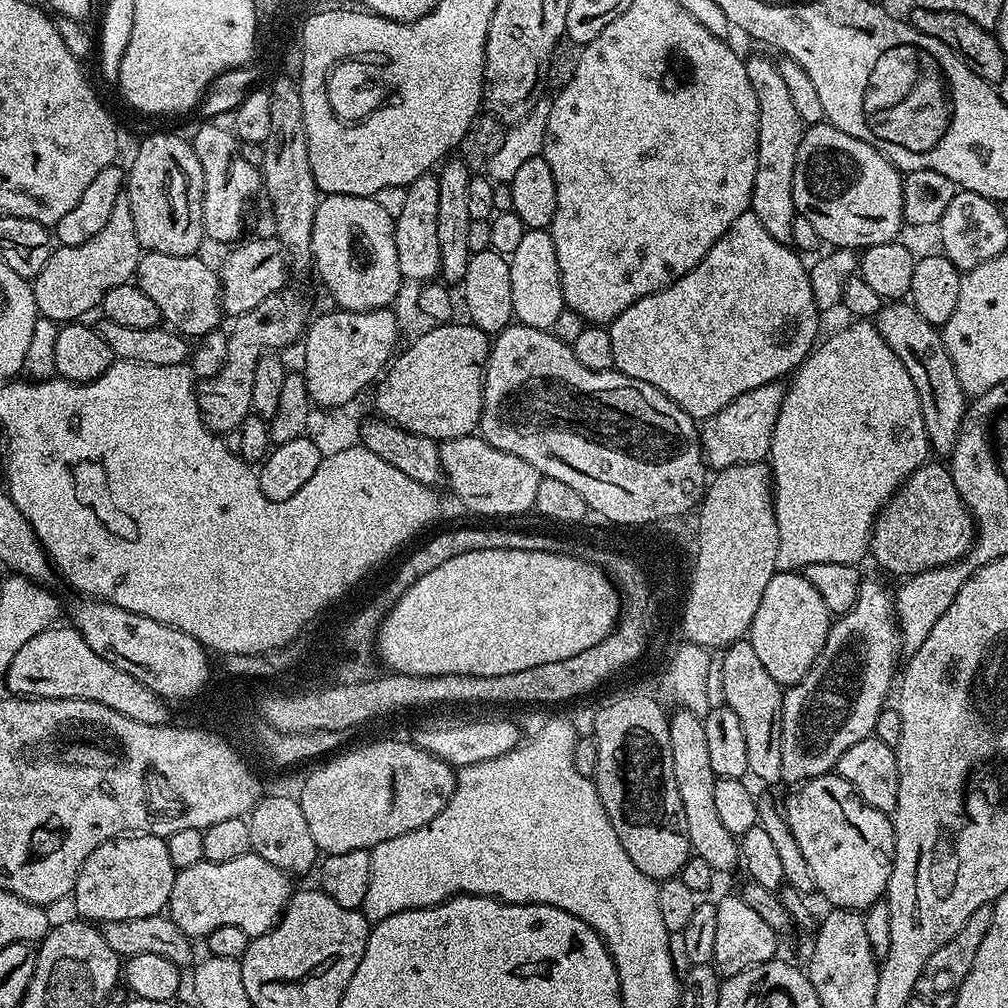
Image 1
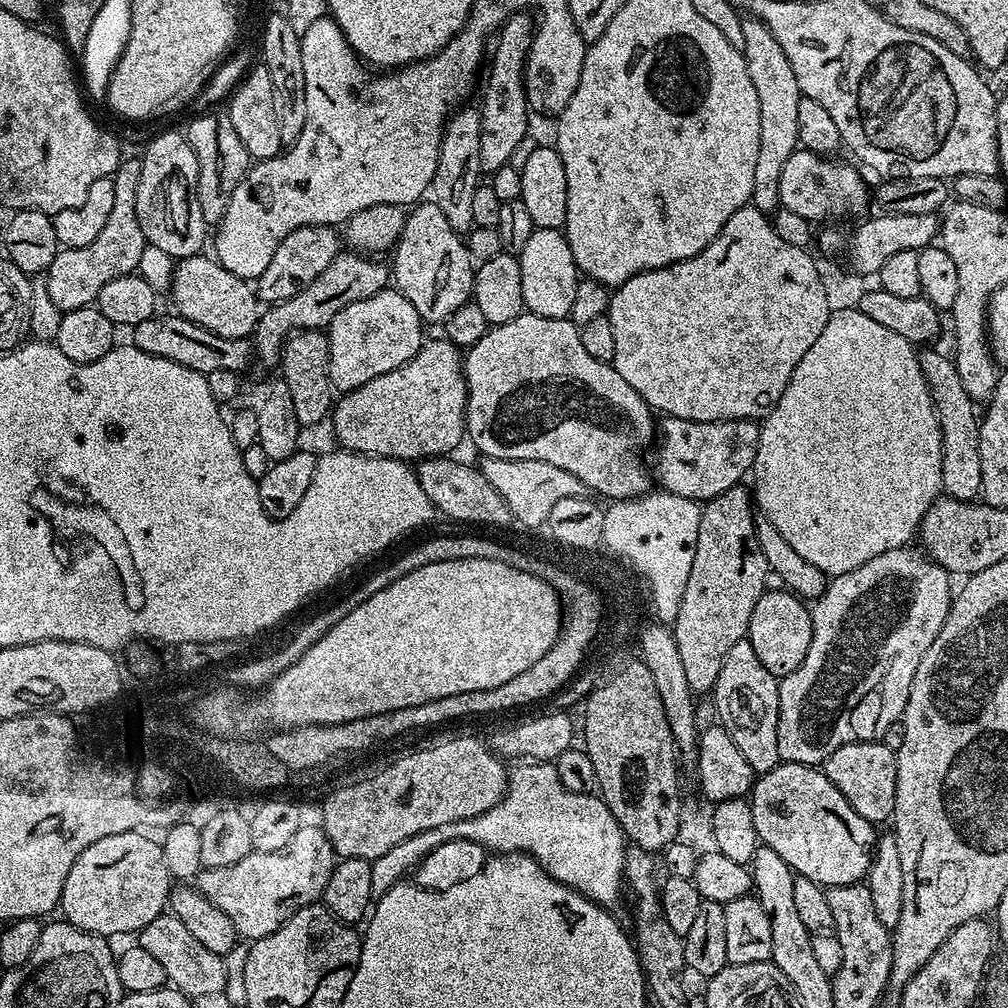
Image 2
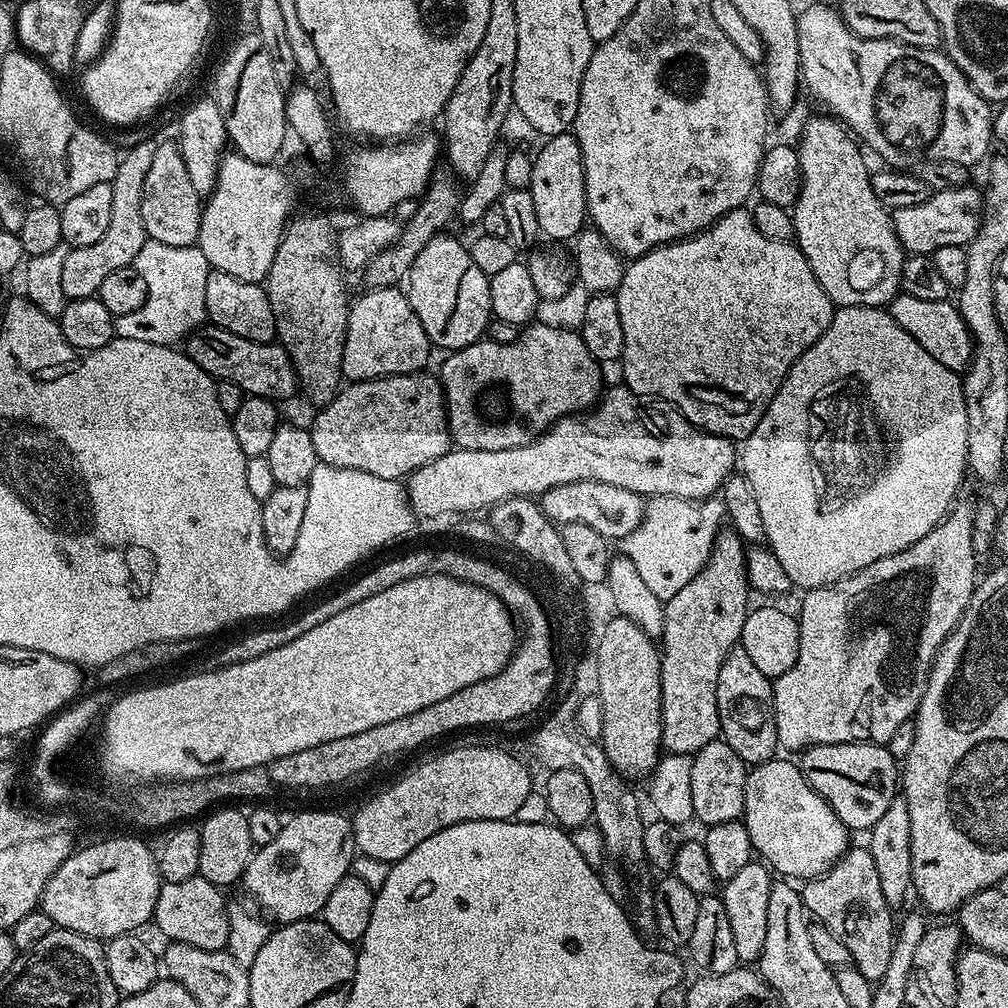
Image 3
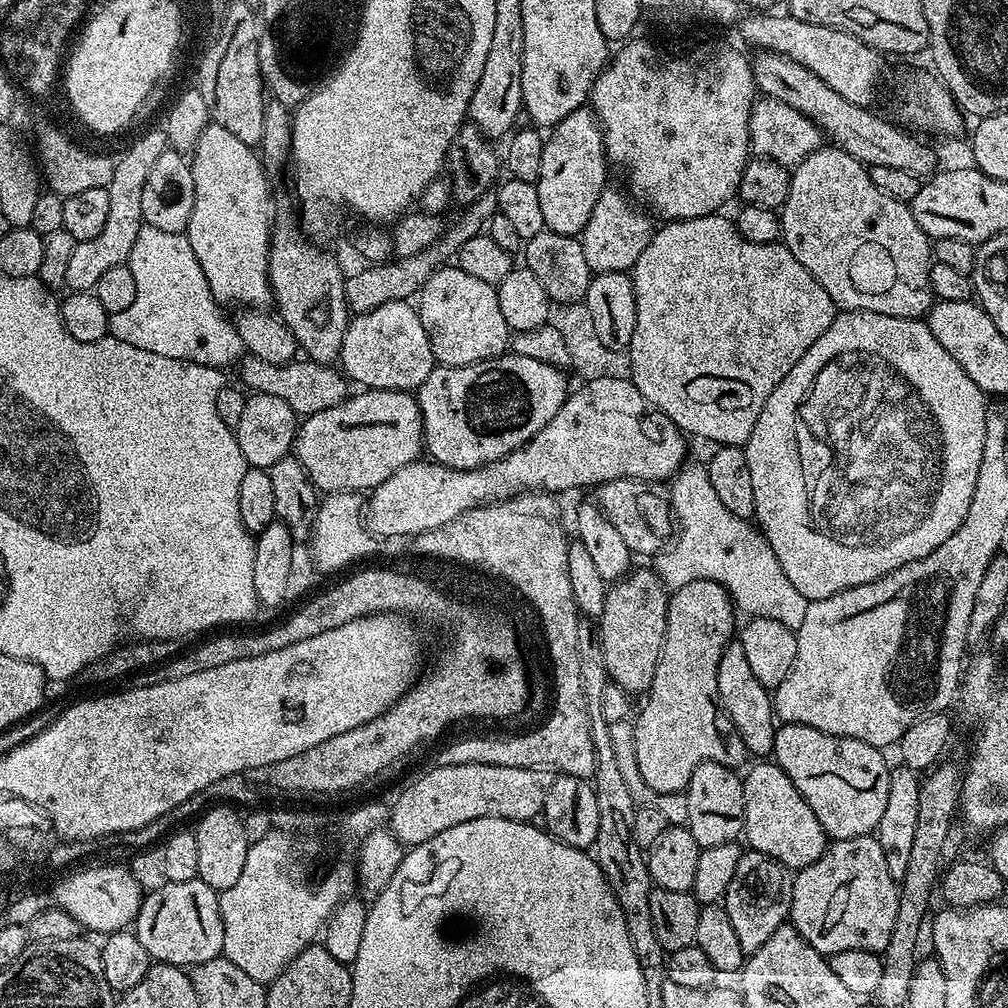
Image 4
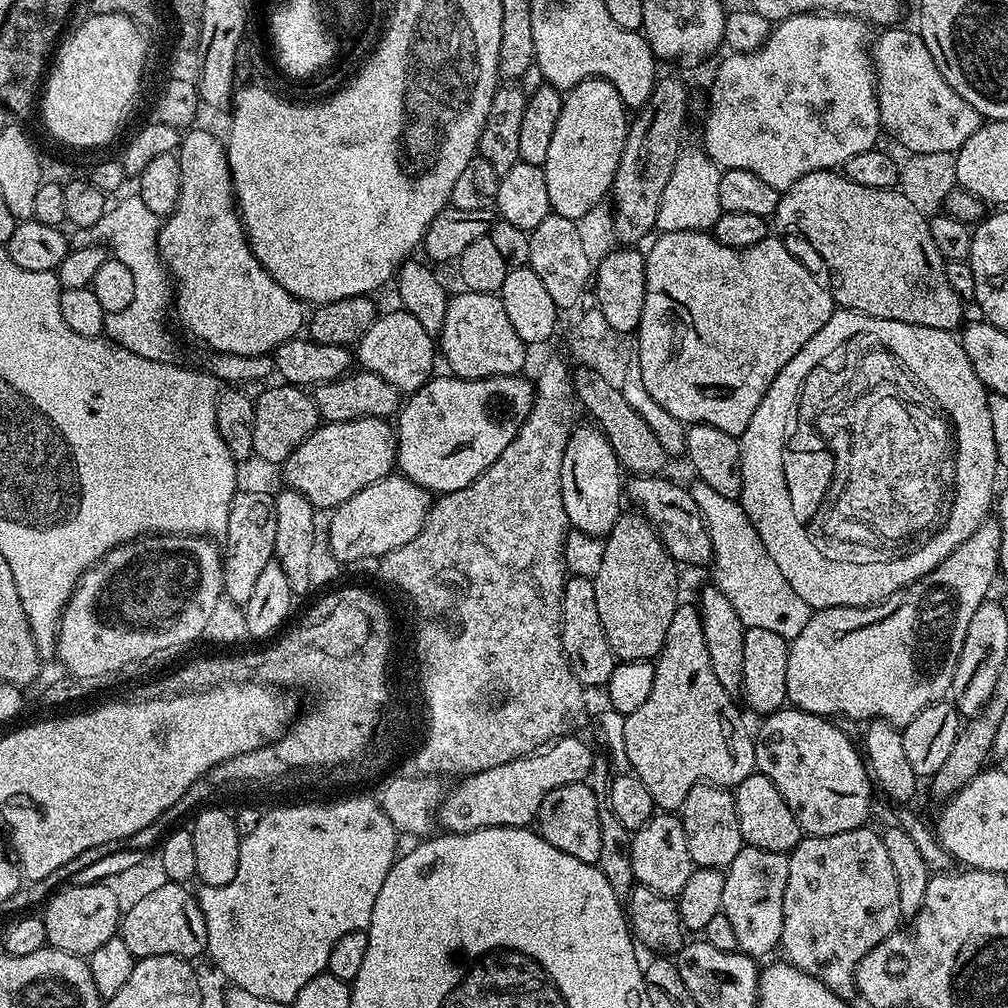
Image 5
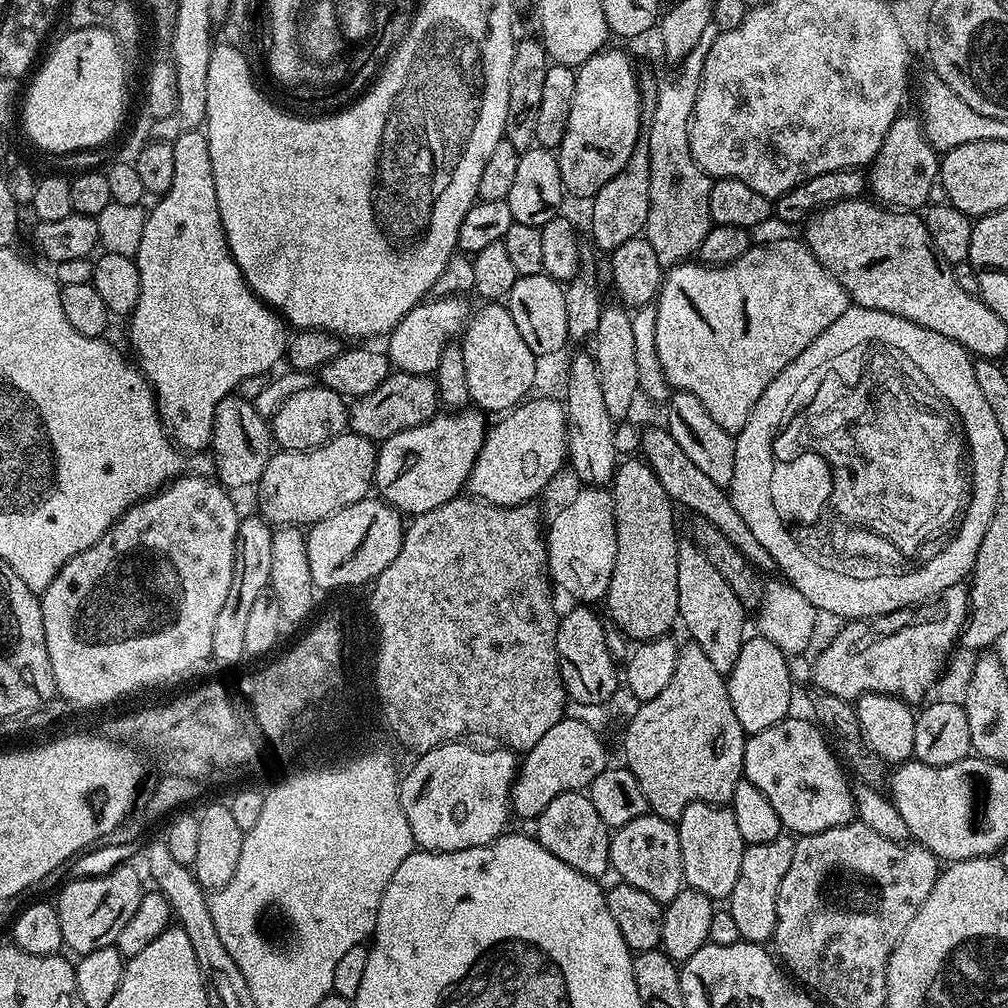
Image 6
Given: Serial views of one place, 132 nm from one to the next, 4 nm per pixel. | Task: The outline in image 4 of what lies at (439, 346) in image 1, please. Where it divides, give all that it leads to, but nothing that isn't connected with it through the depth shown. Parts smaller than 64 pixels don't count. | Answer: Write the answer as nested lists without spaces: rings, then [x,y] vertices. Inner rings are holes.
[[[377,388],[360,390],[357,393],[357,396],[356,393],[349,395],[348,399],[343,400],[338,406],[330,406],[330,410],[318,410],[318,414],[303,417],[296,429],[294,455],[302,462],[312,484],[321,493],[367,493],[382,482],[386,482],[386,478],[390,478],[394,470],[402,470],[402,466],[421,459],[424,427],[420,404],[416,401],[415,395],[410,392]]]

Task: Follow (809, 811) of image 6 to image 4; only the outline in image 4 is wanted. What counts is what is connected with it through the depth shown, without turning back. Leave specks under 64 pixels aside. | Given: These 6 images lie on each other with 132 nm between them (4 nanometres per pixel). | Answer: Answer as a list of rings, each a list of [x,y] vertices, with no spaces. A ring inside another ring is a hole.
[[[781,723],[776,729],[772,756],[786,778],[794,782],[798,794],[806,798],[806,806],[814,810],[825,836],[845,840],[867,836],[879,828],[892,777],[892,768],[884,757],[887,755],[881,749],[858,738],[814,730],[814,726]]]

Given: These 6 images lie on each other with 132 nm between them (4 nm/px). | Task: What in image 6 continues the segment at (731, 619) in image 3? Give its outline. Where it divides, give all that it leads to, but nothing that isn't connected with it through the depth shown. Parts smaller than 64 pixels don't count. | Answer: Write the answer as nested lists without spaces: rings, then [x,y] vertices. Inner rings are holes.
[[[691,642],[681,643],[679,645],[680,653],[678,654],[678,662],[674,666],[674,678],[670,678],[670,686],[666,686],[666,690],[662,690],[662,694],[643,701],[637,713],[627,721],[628,729],[624,732],[624,760],[623,763],[632,771],[634,778],[638,778],[638,786],[642,786],[642,794],[646,794],[646,802],[649,809],[655,815],[660,816],[663,820],[679,821],[682,810],[686,810],[686,806],[690,806],[695,800],[705,800],[708,804],[727,805],[732,799],[736,783],[744,774],[744,741],[746,733],[743,726],[738,722],[737,716],[734,714],[734,706],[730,702],[730,694],[728,693],[728,681],[725,673],[714,670],[714,666],[710,662],[710,658],[706,658],[706,654],[702,651],[702,646]]]

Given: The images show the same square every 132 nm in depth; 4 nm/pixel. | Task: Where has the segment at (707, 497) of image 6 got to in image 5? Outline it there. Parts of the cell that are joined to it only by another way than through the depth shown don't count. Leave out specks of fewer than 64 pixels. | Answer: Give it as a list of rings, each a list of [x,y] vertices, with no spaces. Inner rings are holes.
[[[580,366],[573,371],[572,384],[576,388],[577,401],[593,416],[604,437],[610,442],[614,454],[618,458],[621,469],[637,476],[654,476],[663,473],[664,467],[670,463],[670,457],[662,442],[654,436],[654,430],[646,426],[646,418],[641,418],[622,398],[619,387],[611,379],[603,377],[593,368]]]

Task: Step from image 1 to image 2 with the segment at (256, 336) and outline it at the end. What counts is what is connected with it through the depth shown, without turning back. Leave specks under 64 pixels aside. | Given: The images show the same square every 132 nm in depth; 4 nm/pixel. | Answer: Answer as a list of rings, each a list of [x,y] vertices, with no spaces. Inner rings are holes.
[[[352,250],[341,251],[336,261],[310,286],[306,286],[294,298],[282,300],[265,307],[260,314],[260,320],[256,324],[255,335],[260,336],[260,345],[257,343],[254,348],[255,355],[260,355],[260,364],[264,368],[275,369],[280,363],[284,341],[293,332],[305,330],[327,329],[329,322],[338,314],[338,310],[346,310],[350,302],[358,302],[362,298],[370,298],[374,294],[383,292],[390,284],[390,268],[380,258],[373,258],[368,254],[359,254]]]

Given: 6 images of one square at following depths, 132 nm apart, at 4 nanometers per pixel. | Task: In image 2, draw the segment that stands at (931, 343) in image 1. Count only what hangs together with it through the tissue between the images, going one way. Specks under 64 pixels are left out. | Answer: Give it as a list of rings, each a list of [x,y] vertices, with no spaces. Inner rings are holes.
[[[928,346],[919,353],[919,357],[920,369],[926,378],[926,386],[938,414],[938,426],[942,430],[942,489],[954,499],[975,501],[984,487],[977,405],[970,394],[966,394],[966,386],[962,386],[962,378],[958,378],[956,362],[951,355],[943,356]]]

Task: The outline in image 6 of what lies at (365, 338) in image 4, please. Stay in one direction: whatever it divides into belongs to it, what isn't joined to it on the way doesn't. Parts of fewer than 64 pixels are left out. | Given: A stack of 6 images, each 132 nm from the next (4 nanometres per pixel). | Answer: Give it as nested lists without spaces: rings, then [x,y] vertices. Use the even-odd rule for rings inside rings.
[[[440,296],[437,300],[432,299],[428,298],[414,305],[402,320],[392,328],[392,331],[387,333],[386,355],[393,369],[419,376],[432,376],[438,366],[438,358],[442,356],[442,350],[446,350],[446,346],[453,343],[463,333],[470,319],[470,307],[468,308],[467,302],[460,296]]]

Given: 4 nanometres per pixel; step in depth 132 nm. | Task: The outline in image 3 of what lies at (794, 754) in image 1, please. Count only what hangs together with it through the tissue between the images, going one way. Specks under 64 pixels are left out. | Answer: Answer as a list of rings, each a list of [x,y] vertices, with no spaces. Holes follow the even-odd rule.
[[[957,503],[948,513],[946,519],[934,530],[930,530],[930,534],[926,534],[926,538],[918,538],[918,542],[914,542],[914,546],[910,546],[898,554],[890,554],[878,562],[870,562],[870,566],[858,570],[853,576],[847,576],[821,588],[809,588],[803,593],[804,601],[800,604],[800,612],[798,611],[800,621],[798,662],[794,662],[794,666],[790,670],[786,670],[786,674],[775,677],[772,685],[776,729],[778,730],[781,749],[797,748],[797,750],[803,750],[811,748],[814,744],[851,744],[853,742],[887,745],[888,740],[894,738],[894,730],[898,730],[898,726],[902,726],[902,722],[915,717],[917,710],[920,709],[922,694],[928,685],[932,661],[940,653],[944,639],[958,626],[978,583],[978,575],[976,576],[978,557],[974,552],[974,543],[971,537],[974,516],[971,503]]]

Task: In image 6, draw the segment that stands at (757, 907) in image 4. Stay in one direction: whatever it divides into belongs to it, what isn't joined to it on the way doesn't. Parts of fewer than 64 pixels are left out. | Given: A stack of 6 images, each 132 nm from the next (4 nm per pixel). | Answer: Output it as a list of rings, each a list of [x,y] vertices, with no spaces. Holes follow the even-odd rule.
[[[788,834],[774,838],[774,842],[758,842],[745,847],[738,882],[734,882],[734,890],[726,900],[728,912],[734,914],[741,941],[764,944],[772,940],[778,914],[778,890],[782,878],[786,878],[786,870],[790,870],[790,862],[794,862],[795,849],[796,840]]]

